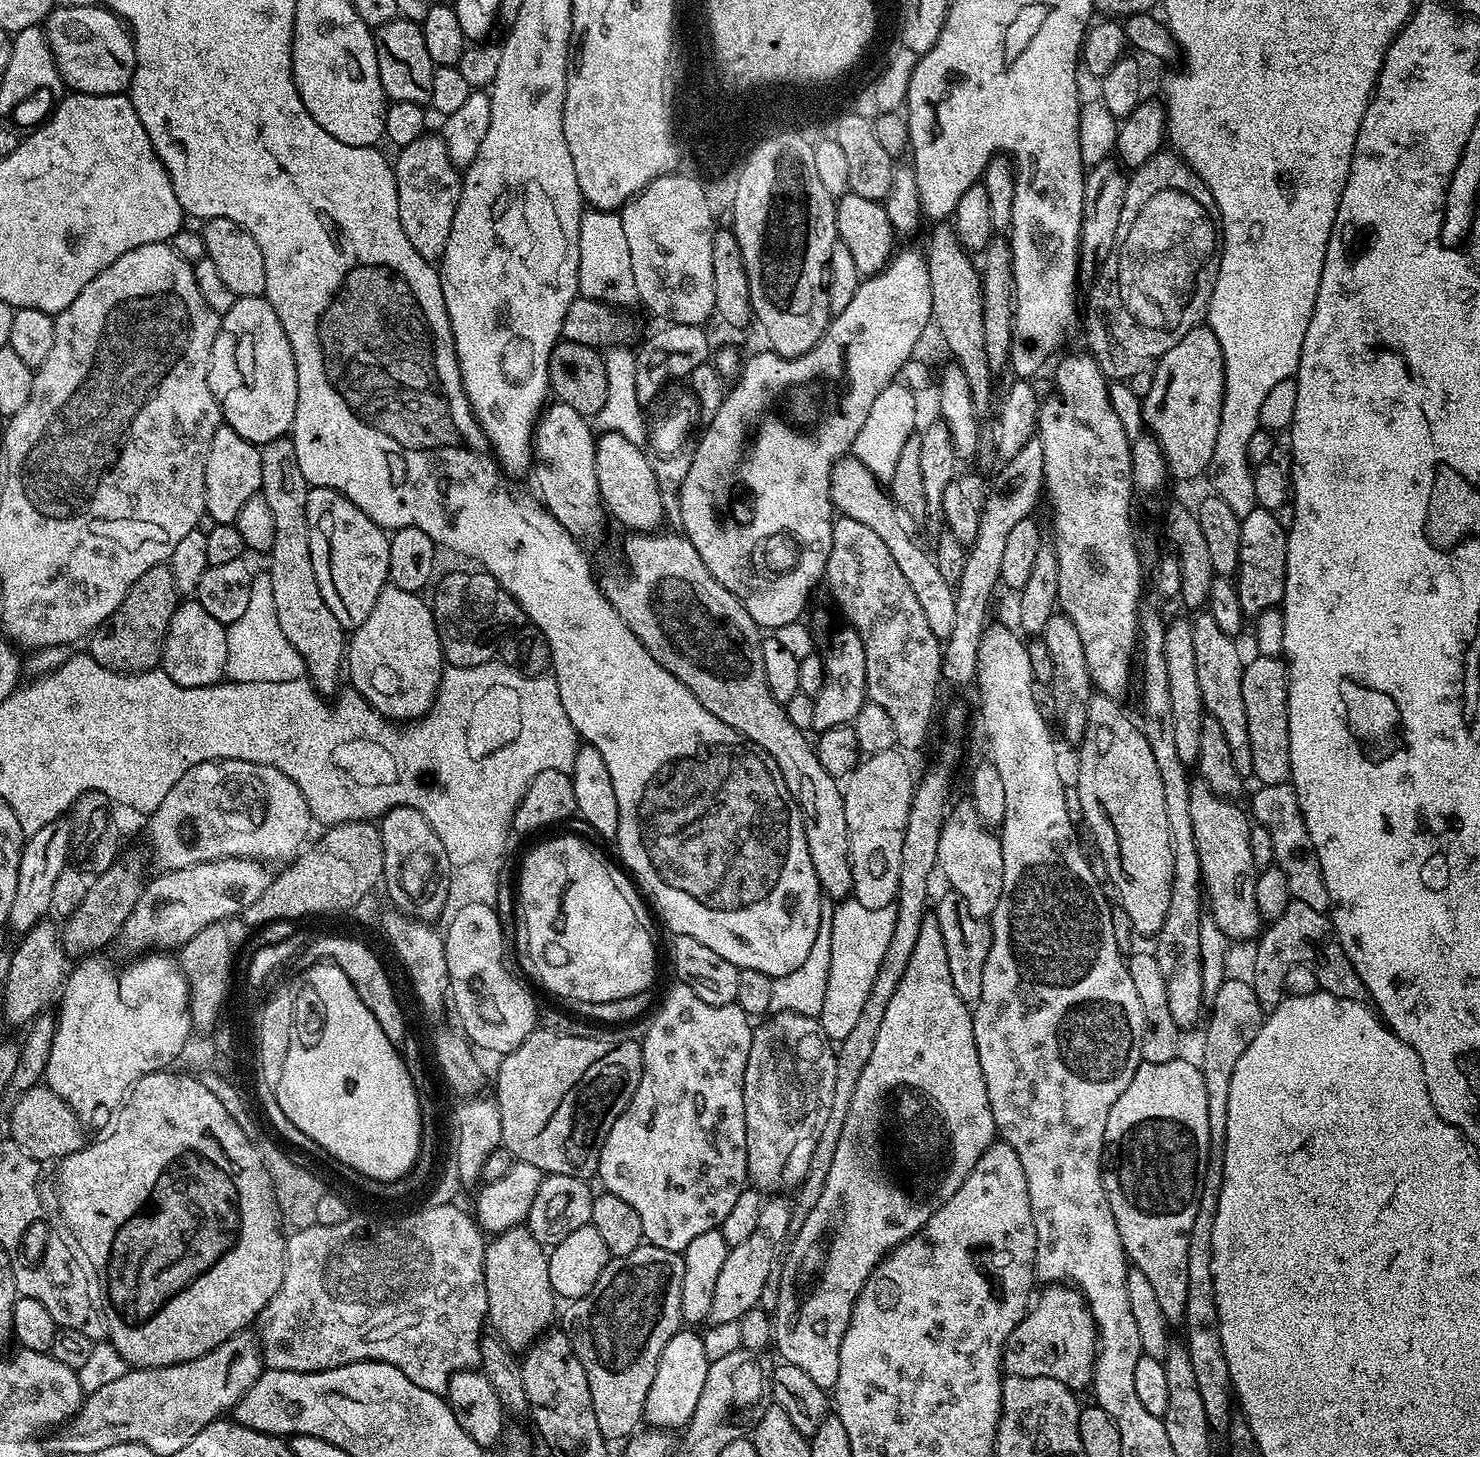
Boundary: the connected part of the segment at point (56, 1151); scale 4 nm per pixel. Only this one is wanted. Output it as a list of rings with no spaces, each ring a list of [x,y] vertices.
[[[37,1086],[29,1092],[23,1093],[17,1100],[20,1101],[12,1108],[8,1128],[12,1131],[9,1132],[11,1140],[18,1146],[22,1146],[22,1150],[26,1150],[26,1154],[30,1154],[41,1162],[47,1162],[47,1160],[59,1162],[65,1156],[74,1154],[84,1147],[86,1137],[84,1137],[83,1130],[80,1129],[81,1117],[76,1115],[76,1111],[65,1100],[58,1098],[58,1094],[54,1094],[54,1090],[50,1090],[46,1086]]]

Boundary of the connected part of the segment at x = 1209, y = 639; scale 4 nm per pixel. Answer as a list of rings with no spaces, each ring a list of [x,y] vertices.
[[[1204,610],[1197,616],[1200,617],[1192,620],[1194,666],[1198,666],[1198,686],[1202,686],[1204,711],[1218,718],[1222,734],[1226,734],[1226,742],[1230,745],[1230,754],[1234,757],[1234,770],[1248,778],[1252,776],[1250,730],[1246,726],[1246,702],[1242,702],[1242,674],[1246,660],[1240,657],[1240,648],[1234,637],[1221,630],[1210,613]]]

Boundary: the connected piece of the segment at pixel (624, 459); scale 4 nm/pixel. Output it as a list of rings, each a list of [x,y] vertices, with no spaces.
[[[604,432],[596,441],[596,469],[598,470],[598,490],[600,499],[606,509],[607,515],[612,516],[620,524],[632,528],[633,533],[647,532],[655,533],[659,524],[665,523],[662,494],[659,493],[658,481],[651,469],[649,453],[643,447],[634,442],[629,442],[622,438],[622,434],[617,432]]]

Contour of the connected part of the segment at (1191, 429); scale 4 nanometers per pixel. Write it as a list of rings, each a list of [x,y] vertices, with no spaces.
[[[1207,326],[1192,328],[1177,342],[1170,346],[1166,354],[1155,361],[1152,374],[1150,394],[1142,398],[1144,404],[1144,420],[1148,423],[1147,431],[1155,436],[1158,446],[1162,446],[1162,454],[1166,458],[1169,477],[1175,480],[1196,480],[1208,472],[1210,462],[1214,458],[1214,442],[1218,442],[1218,426],[1222,418],[1222,402],[1224,401],[1224,359],[1222,346],[1218,346],[1218,338],[1214,330]]]

